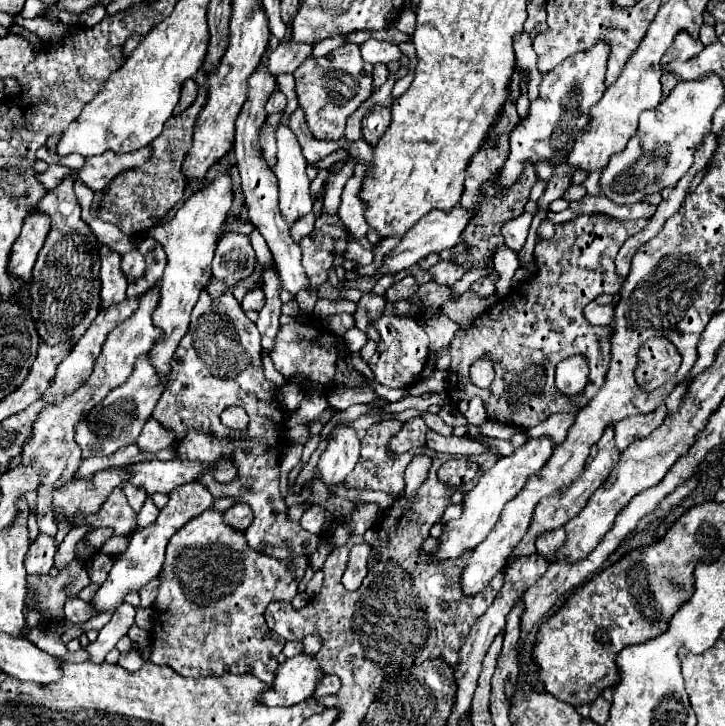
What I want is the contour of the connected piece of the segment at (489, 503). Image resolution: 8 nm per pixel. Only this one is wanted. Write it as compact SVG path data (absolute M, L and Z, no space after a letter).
M548 437L544 439L530 439L524 447L516 449L510 457L500 457L496 461L496 465L492 469L488 469L478 485L472 489L472 491L466 491L464 493L464 499L462 499L462 515L460 519L452 519L444 525L444 533L440 535L440 545L434 553L430 553L428 561L448 561L448 559L458 559L462 557L466 551L472 551L480 541L486 539L486 535L490 533L490 529L494 527L502 507L514 499L518 495L518 491L524 487L524 483L528 481L530 475L534 475L536 471L540 471L544 467L544 463L550 459L554 451L554 445Z

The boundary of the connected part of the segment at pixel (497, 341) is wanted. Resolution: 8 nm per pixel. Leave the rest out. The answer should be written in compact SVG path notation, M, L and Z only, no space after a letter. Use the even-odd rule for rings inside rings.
M578 215L574 221L560 223L554 229L552 239L538 239L534 247L534 259L538 263L538 273L530 277L526 283L520 283L512 287L512 291L500 299L496 305L486 309L484 315L480 315L468 329L456 331L452 343L450 343L450 355L452 363L448 369L448 395L452 405L456 405L458 413L466 413L468 401L478 395L484 401L486 415L490 421L498 423L510 423L510 425L520 425L524 429L534 427L536 423L548 419L552 413L576 413L582 409L592 395L602 387L606 371L608 371L608 359L610 359L610 337L612 329L596 329L592 327L586 317L584 317L584 307L594 301L602 293L618 293L622 287L622 277L616 273L614 267L614 257L616 251L620 251L622 243L630 237L636 235L646 227L648 219L638 219L638 221L618 221L608 215ZM570 355L586 355L590 361L590 383L586 385L586 391L578 397L562 397L558 389L554 387L554 367L562 359ZM488 357L494 363L494 383L488 389L478 389L472 385L468 373L470 365L480 359Z

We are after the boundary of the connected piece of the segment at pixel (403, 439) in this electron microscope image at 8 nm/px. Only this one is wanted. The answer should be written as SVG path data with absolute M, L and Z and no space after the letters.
M422 417L408 419L402 429L388 441L388 455L402 455L410 451L412 447L424 447L426 445L426 423Z

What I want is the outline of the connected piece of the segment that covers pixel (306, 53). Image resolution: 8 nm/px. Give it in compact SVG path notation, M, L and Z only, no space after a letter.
M284 41L280 43L270 55L268 55L268 69L272 75L280 73L294 73L300 63L310 57L312 45L310 43L294 43L294 41Z

